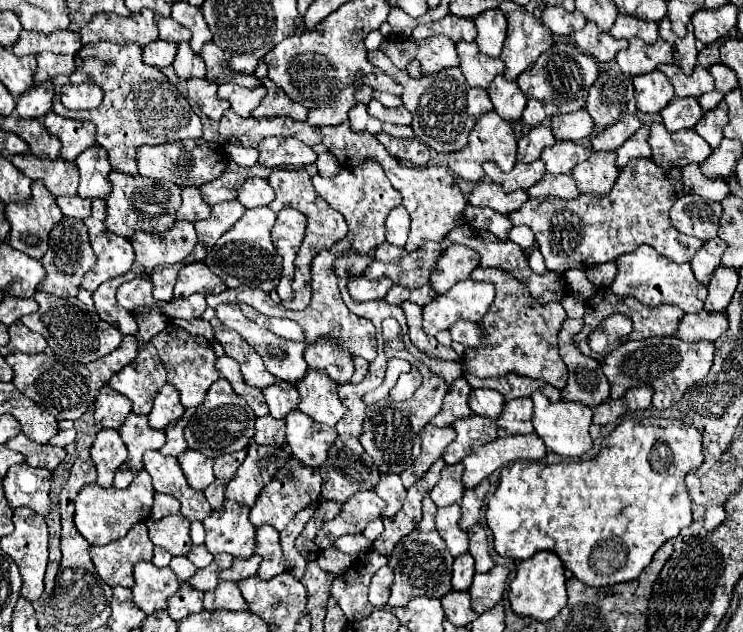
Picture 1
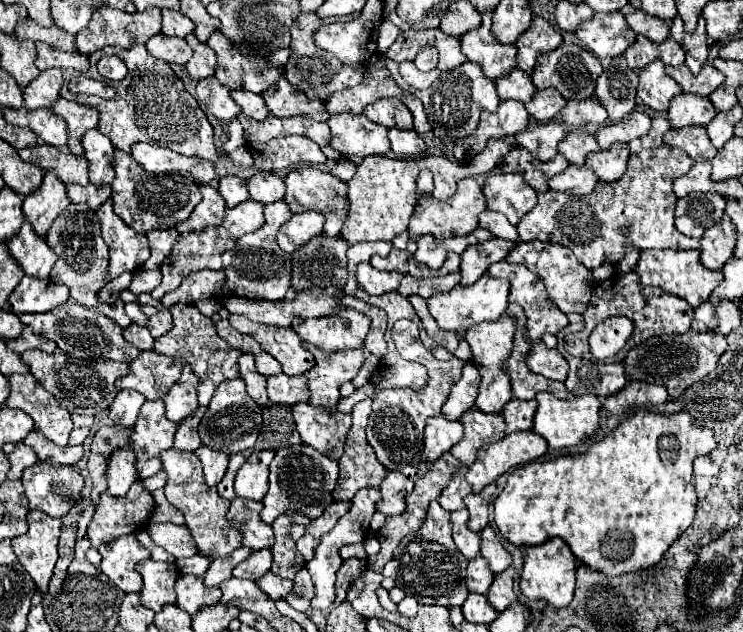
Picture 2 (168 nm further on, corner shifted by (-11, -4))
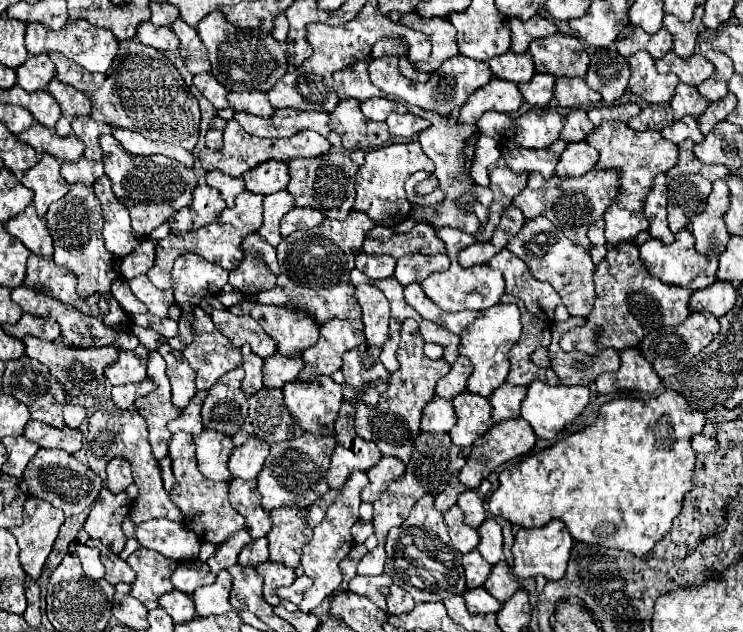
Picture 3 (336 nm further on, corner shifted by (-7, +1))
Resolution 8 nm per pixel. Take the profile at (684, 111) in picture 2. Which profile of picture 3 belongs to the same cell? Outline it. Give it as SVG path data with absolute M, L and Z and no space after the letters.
M679 84L675 90L675 96L671 100L671 108L675 114L675 120L691 114L691 116L699 116L705 108L707 108L707 100L703 100L703 96L697 92L695 86L689 84Z

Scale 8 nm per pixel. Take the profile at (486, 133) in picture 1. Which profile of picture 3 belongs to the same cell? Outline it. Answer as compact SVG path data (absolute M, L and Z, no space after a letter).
M493 76L487 86L475 90L469 96L465 106L461 108L459 122L475 124L481 118L481 114L489 112L489 110L511 114L511 112L519 110L521 102L523 102L523 96L515 82Z

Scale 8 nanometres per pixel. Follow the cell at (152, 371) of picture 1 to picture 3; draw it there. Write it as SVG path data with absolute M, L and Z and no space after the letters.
M139 344L135 350L119 350L117 362L105 368L105 378L117 384L131 384L145 380L147 376L147 348Z

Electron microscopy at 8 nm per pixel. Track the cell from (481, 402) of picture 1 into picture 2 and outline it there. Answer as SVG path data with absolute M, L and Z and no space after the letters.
M503 315L497 321L485 321L479 325L473 325L467 333L465 339L473 349L473 365L479 365L479 373L481 373L481 385L479 385L479 395L475 399L475 407L483 413L501 413L503 407L507 405L507 401L513 399L511 393L511 381L507 377L507 373L503 371L503 361L507 359L509 351L511 351L511 341L513 341L513 331L515 331L515 321L507 315Z

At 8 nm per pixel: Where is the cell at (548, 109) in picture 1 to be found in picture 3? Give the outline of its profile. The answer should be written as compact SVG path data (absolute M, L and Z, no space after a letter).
M537 72L529 82L521 82L519 84L519 90L525 98L525 102L529 102L531 106L547 106L551 96L553 96L553 84L555 84L555 78L551 74L541 74Z

